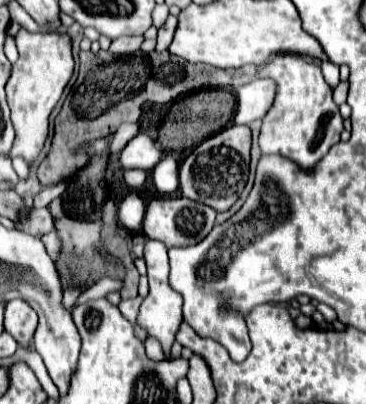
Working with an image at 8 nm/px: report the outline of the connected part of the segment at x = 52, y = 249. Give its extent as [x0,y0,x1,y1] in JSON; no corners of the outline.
[42,231,58,259]

